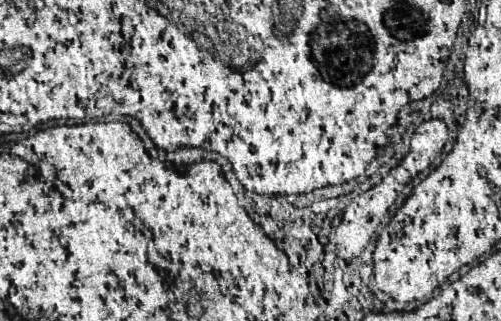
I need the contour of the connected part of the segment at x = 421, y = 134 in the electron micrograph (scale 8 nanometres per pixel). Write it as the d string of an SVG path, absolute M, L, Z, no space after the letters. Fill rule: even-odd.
M443 120L423 122L411 140L411 152L403 160L403 168L411 176L427 170L443 152L448 140L449 130Z

